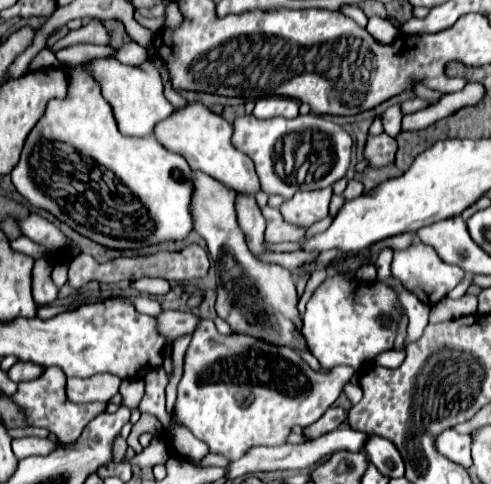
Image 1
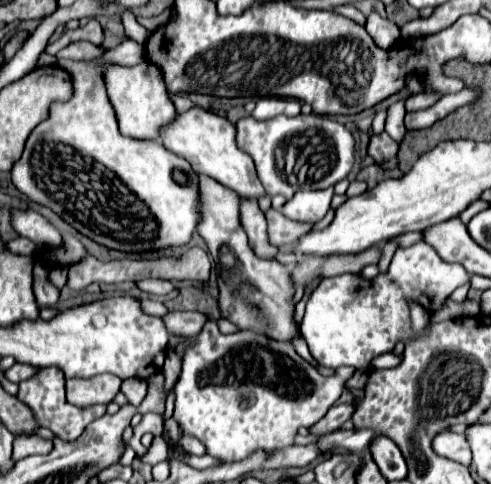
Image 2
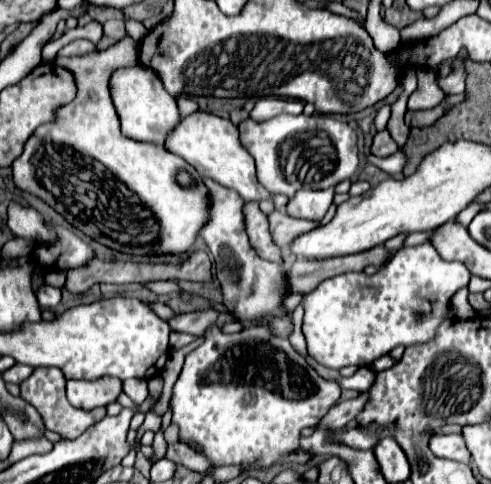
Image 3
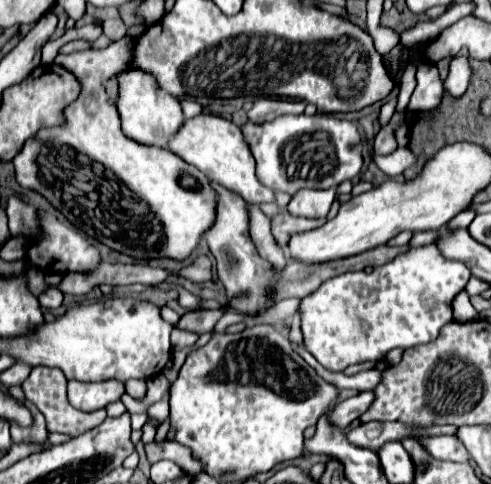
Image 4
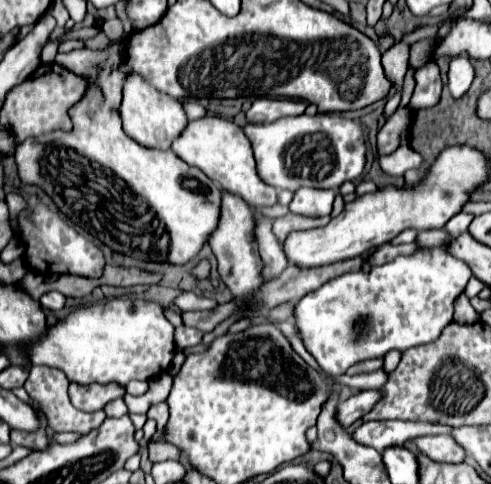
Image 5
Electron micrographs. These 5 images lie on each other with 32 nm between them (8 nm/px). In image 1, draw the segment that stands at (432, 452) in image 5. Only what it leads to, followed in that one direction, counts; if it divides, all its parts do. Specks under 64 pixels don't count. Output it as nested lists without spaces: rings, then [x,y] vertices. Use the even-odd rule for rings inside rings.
[[[444,430],[438,438],[436,438],[436,450],[450,458],[452,462],[470,468],[472,466],[472,456],[470,456],[470,436],[466,434],[458,434],[454,430]]]

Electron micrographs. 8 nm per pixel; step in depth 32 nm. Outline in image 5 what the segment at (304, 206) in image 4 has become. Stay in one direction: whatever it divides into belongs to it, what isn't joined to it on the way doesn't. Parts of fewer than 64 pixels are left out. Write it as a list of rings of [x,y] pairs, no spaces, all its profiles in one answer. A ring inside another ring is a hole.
[[[298,188],[294,200],[290,202],[290,212],[302,216],[328,216],[332,212],[332,202],[338,190],[320,190],[320,188]]]

